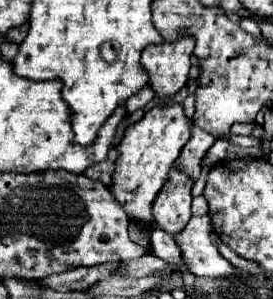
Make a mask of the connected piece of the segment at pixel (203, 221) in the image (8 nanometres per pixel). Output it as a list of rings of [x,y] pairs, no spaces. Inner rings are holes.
[[[191,217],[187,227],[175,237],[183,259],[187,261],[189,273],[209,279],[223,279],[223,277],[237,277],[235,267],[221,257],[217,247],[209,241],[211,221],[209,217]]]

